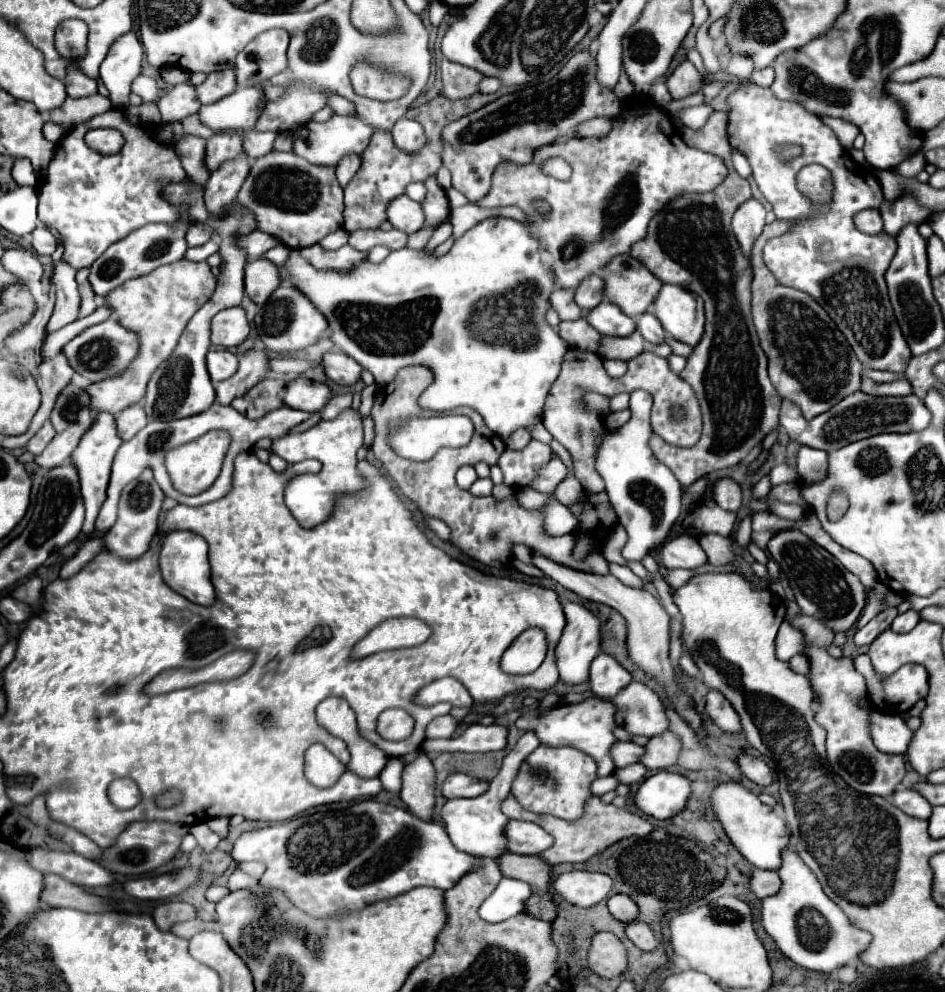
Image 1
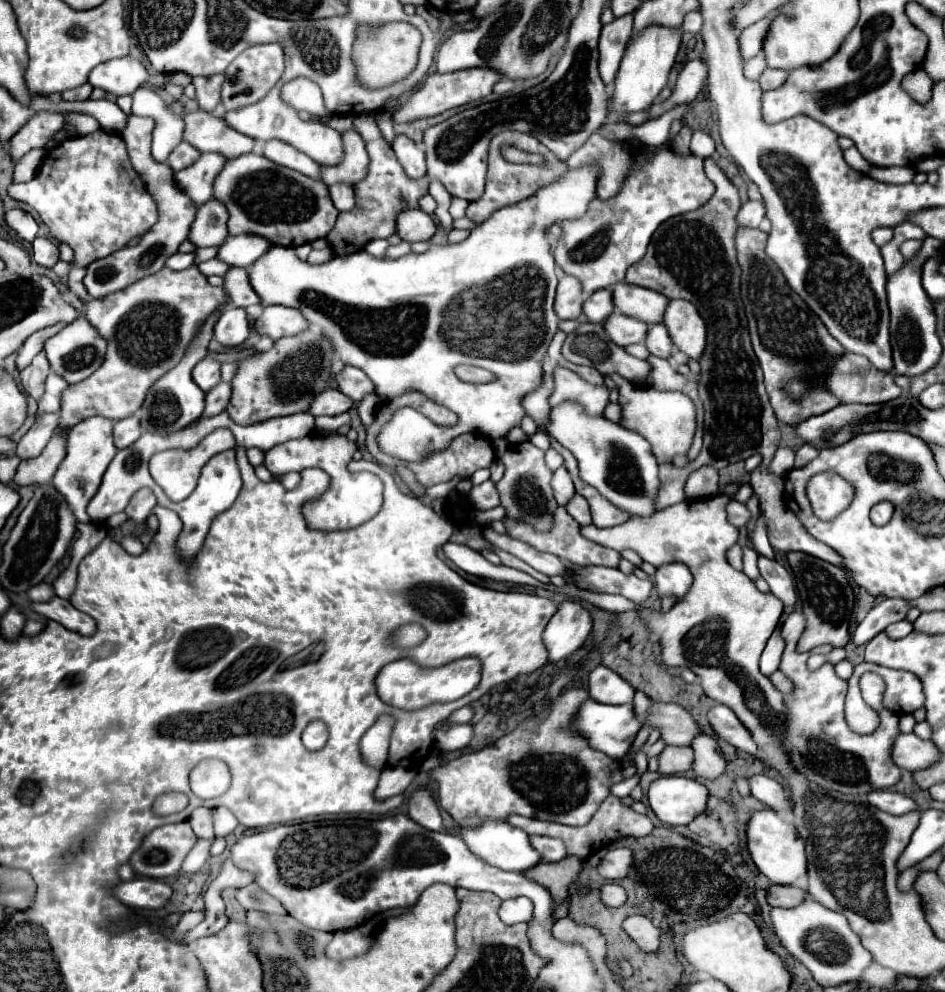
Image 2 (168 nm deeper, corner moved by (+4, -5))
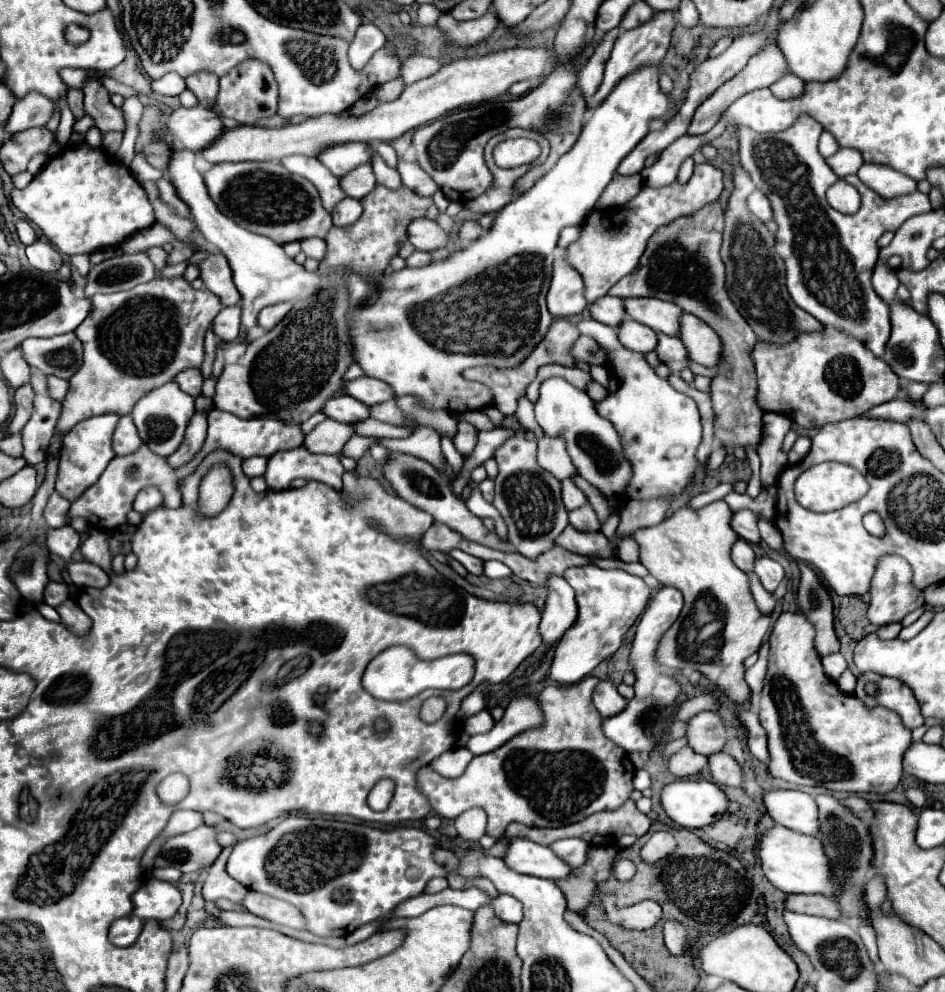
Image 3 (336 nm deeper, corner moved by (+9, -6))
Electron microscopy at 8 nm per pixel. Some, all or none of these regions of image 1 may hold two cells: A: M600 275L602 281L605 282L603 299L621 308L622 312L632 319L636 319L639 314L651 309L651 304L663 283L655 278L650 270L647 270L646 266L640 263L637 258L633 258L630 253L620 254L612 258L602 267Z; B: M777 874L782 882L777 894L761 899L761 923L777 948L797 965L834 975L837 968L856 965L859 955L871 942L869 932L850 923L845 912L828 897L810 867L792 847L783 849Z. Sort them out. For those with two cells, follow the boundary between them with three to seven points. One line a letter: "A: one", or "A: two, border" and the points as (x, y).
A: one
B: one

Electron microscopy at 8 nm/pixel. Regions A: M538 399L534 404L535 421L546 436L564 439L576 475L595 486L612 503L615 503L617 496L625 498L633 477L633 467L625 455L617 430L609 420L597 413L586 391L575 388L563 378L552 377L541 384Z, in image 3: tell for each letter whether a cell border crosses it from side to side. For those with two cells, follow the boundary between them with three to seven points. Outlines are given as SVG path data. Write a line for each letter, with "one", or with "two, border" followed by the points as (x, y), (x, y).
A: one

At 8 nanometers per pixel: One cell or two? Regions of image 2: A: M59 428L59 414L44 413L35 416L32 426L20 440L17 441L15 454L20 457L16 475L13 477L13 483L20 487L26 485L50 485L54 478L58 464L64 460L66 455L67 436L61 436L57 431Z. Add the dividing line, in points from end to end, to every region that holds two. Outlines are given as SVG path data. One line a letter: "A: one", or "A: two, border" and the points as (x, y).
A: two, border (57, 432), (37, 456), (21, 460)

